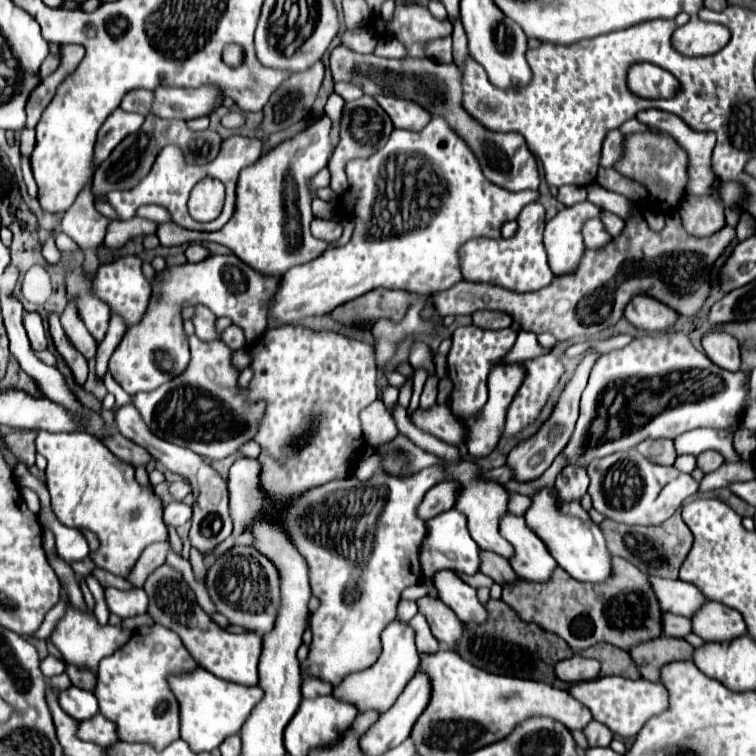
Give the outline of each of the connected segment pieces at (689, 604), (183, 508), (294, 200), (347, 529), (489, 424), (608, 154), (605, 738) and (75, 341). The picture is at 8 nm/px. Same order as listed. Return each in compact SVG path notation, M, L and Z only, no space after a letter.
M649 576L649 580L651 580L651 588L655 588L655 596L657 596L663 612L671 612L671 614L689 618L705 602L703 594L689 582L655 578L655 576Z
M173 502L173 504L165 506L165 510L163 510L165 526L177 528L177 526L185 524L189 518L191 518L191 506L187 506L187 504L175 504Z
M325 116L291 140L285 140L267 154L261 154L261 158L251 166L243 168L237 180L237 202L233 218L221 230L197 236L195 230L183 230L173 222L165 222L157 226L157 238L163 246L179 246L185 242L217 242L231 248L237 258L241 258L257 272L271 276L281 276L291 266L305 264L323 254L327 244L323 240L315 240L309 232L309 224L313 220L311 200L313 196L321 198L323 190L311 192L309 180L329 162L329 130L331 120Z
M439 466L425 468L411 478L377 472L371 480L359 480L351 472L347 480L331 480L319 488L311 488L311 492L299 496L299 504L287 512L287 532L291 532L295 548L299 548L299 554L307 560L313 594L321 600L321 606L309 618L313 640L307 660L301 664L303 678L319 676L319 680L327 680L335 688L351 672L361 672L375 664L381 652L381 632L397 618L395 610L401 592L421 580L419 546L427 530L425 522L417 518L415 508L425 492L441 480L443 470Z
M519 362L517 364L499 364L499 368L491 370L491 376L489 376L487 384L489 384L489 400L483 406L483 412L479 412L479 416L475 416L475 420L459 418L459 420L463 420L463 424L467 424L467 428L471 426L471 436L467 436L465 446L467 446L467 452L473 458L483 458L483 456L491 454L493 448L497 446L497 442L503 434L507 408L509 408L511 400L515 398L515 392L519 390L519 384L523 384L523 368L519 368Z
M611 130L603 142L603 154L601 154L601 166L611 168L619 162L623 156L623 140L625 136L619 130Z
M591 720L587 724L587 728L583 728L583 734L587 736L589 746L609 746L609 742L613 738L611 730L607 730L607 726L603 726L597 720Z
M69 302L63 316L61 316L61 324L63 324L63 330L67 332L67 338L71 340L71 344L87 358L91 360L97 352L97 342L93 340L93 336L87 332L85 324L81 322L81 318L77 316L77 310L75 310L75 304Z

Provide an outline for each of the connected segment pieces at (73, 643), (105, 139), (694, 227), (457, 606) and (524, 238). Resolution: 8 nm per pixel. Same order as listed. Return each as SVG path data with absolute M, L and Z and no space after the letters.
M67 604L63 618L55 624L49 640L63 654L65 664L73 664L81 670L89 670L89 672L97 674L97 666L99 666L101 658L111 656L117 648L121 648L129 640L129 636L131 636L129 628L109 626L109 624L101 626L91 612L83 612L83 610L77 610L73 604Z
M121 108L113 110L109 114L109 120L101 126L99 134L97 134L97 144L95 144L95 154L93 154L93 164L99 166L109 152L129 134L133 134L135 130L139 130L143 124L143 116L141 114L129 114L123 112Z
M683 196L679 214L691 236L711 236L725 226L723 206L713 196Z
M437 572L433 576L433 586L437 588L439 600L447 604L461 622L475 622L483 624L487 620L487 612L483 604L477 600L475 588L465 584L457 572Z
M533 202L525 206L517 218L519 230L513 238L505 240L489 240L489 238L477 238L469 240L461 250L461 266L463 266L463 278L471 282L489 282L503 286L513 292L535 292L539 288L545 288L553 280L553 272L547 264L547 252L543 248L543 228L545 228L545 208L539 202Z

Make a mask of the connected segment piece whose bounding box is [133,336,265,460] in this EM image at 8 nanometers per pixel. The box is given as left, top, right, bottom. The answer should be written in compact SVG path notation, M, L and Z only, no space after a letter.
M191 336L189 344L191 344L191 360L189 360L187 370L181 376L175 376L173 380L161 384L153 392L135 394L133 406L139 410L139 414L143 416L145 424L151 428L153 434L157 434L177 446L189 448L207 460L223 460L223 458L235 454L245 442L255 438L255 432L259 428L259 416L263 416L265 404L263 404L263 400L259 400L259 402L251 404L251 408L243 408L243 400L247 400L247 388L241 390L237 384L239 370L233 368L233 364L231 364L233 350L225 342L221 342L221 340L203 342L197 336Z

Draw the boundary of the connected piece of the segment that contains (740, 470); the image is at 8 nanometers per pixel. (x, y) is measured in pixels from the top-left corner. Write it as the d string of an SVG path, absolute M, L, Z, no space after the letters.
M723 462L719 470L705 474L699 482L699 492L709 492L717 488L727 488L733 482L749 482L755 478L755 470L751 462Z

